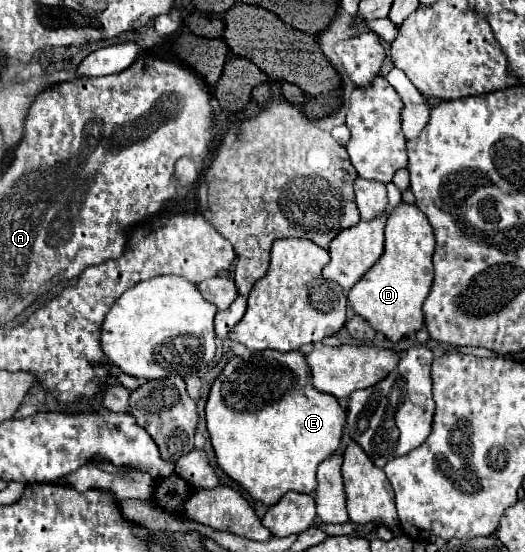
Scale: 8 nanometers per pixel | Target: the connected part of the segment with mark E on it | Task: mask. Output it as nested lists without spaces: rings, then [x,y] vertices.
[[[267,349],[263,353],[253,353],[249,359],[233,357],[213,381],[205,405],[205,417],[221,471],[245,489],[253,501],[267,507],[275,505],[275,501],[279,501],[287,491],[315,491],[317,465],[339,447],[345,427],[345,409],[339,401],[335,401],[335,397],[327,397],[327,393],[315,393],[315,389],[307,385],[307,361],[299,351],[281,353]]]

